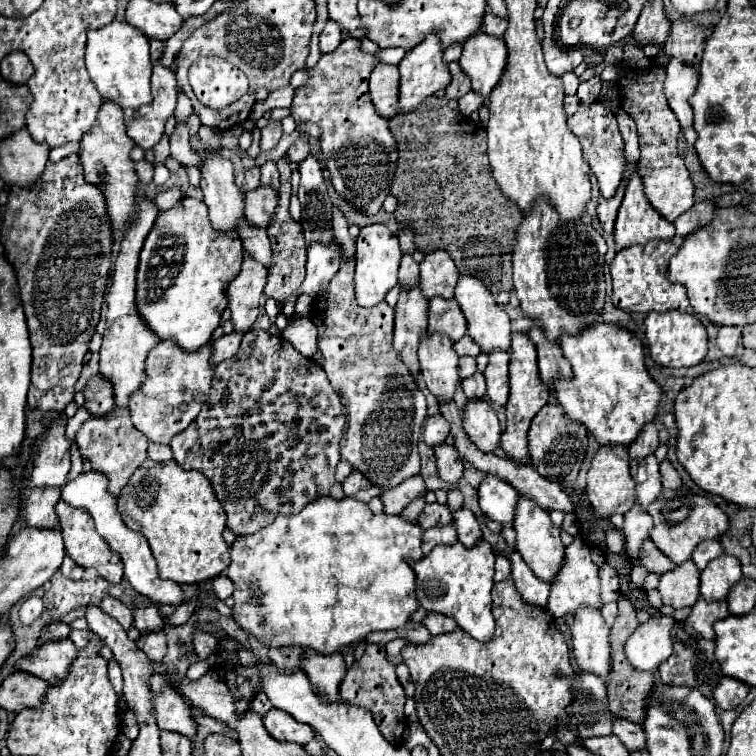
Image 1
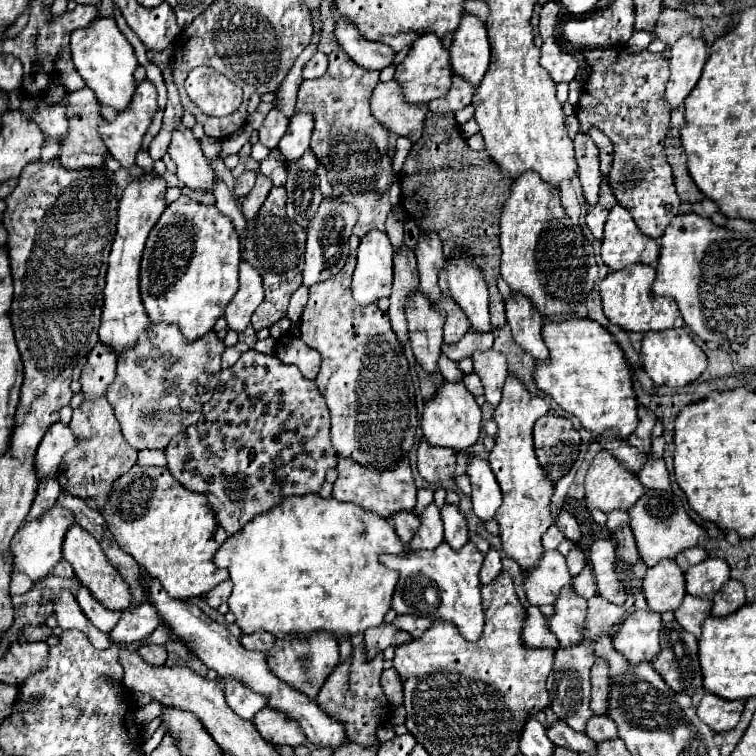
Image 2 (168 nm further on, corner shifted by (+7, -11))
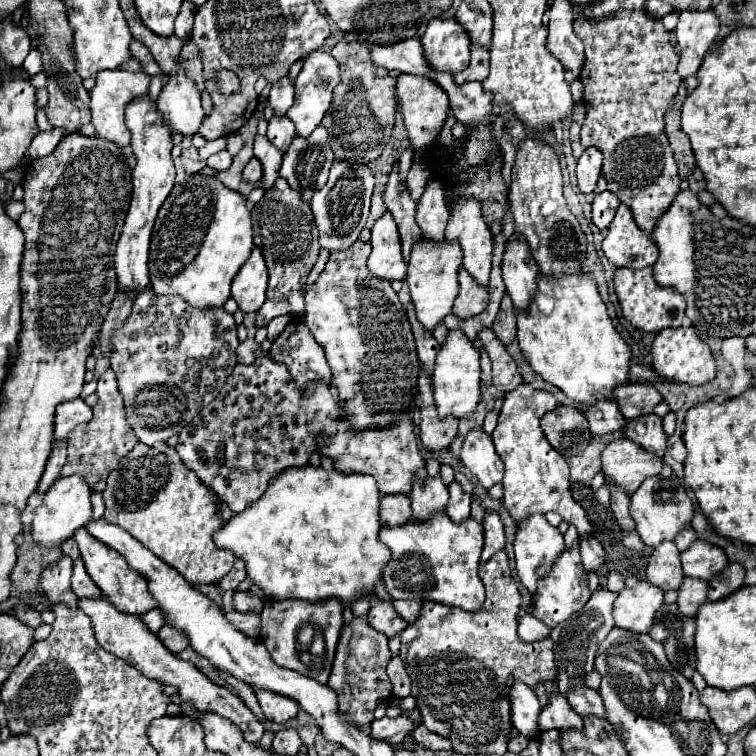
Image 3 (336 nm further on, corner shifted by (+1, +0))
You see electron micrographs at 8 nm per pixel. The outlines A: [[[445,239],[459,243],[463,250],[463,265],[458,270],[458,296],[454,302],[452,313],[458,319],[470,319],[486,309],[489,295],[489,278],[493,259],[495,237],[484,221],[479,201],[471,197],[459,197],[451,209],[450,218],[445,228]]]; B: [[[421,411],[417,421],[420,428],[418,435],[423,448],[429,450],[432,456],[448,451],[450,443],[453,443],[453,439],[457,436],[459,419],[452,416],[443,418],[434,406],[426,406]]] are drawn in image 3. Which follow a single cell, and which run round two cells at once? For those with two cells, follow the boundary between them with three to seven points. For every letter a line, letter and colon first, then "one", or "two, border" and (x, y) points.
A: two, border (461, 266), (479, 284), (487, 287)
B: one

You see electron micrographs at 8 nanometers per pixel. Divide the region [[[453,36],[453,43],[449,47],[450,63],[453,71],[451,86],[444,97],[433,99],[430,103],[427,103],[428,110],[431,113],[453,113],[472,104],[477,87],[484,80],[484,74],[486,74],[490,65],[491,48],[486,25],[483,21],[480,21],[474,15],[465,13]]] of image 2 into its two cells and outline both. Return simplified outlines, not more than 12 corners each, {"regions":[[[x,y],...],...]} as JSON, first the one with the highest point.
{"regions":[[[465,13],[449,47],[453,74],[479,87],[491,61],[486,25]],[[453,74],[448,93],[427,103],[443,114],[472,104],[477,88]]]}

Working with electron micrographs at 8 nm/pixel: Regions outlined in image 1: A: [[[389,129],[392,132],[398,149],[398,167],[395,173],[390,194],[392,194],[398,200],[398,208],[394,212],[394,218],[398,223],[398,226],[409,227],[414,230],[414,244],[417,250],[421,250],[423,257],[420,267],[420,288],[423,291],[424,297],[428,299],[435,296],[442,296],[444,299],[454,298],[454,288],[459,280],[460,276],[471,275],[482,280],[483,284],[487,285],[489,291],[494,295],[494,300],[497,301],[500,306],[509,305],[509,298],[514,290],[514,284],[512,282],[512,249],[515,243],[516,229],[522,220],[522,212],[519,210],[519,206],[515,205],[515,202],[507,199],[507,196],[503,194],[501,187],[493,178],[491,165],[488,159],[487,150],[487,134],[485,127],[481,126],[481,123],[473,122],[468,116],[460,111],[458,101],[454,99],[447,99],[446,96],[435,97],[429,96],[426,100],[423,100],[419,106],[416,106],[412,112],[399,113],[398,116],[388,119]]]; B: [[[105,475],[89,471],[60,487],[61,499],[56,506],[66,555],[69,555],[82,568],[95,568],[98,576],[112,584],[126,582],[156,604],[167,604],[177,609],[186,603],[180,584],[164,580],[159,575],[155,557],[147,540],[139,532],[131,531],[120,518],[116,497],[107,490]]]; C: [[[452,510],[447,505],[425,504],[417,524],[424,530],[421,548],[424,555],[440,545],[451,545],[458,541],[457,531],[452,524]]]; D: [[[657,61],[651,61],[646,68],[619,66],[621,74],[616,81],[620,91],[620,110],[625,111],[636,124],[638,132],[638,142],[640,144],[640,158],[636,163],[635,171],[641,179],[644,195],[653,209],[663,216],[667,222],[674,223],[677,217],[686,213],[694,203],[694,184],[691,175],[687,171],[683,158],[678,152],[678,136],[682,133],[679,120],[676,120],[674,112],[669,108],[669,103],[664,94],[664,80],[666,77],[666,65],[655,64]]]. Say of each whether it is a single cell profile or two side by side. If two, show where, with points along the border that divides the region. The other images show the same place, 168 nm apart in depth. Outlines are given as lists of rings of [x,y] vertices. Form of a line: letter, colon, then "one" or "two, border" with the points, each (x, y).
A: two, border (426, 255), (436, 248), (444, 249), (460, 275)
B: two, border (62, 500), (72, 507), (82, 508), (91, 516), (95, 530), (120, 556), (124, 578)
C: two, border (451, 524), (434, 525), (424, 530)
D: one

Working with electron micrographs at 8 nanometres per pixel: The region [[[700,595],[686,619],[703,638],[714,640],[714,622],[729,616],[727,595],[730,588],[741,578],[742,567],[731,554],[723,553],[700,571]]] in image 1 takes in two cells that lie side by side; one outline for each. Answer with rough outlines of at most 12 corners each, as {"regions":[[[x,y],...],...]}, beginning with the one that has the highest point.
{"regions":[[[726,553],[700,574],[700,596],[726,601],[743,578],[739,560]],[[702,596],[686,619],[703,638],[714,640],[714,622],[729,616],[726,601]]]}

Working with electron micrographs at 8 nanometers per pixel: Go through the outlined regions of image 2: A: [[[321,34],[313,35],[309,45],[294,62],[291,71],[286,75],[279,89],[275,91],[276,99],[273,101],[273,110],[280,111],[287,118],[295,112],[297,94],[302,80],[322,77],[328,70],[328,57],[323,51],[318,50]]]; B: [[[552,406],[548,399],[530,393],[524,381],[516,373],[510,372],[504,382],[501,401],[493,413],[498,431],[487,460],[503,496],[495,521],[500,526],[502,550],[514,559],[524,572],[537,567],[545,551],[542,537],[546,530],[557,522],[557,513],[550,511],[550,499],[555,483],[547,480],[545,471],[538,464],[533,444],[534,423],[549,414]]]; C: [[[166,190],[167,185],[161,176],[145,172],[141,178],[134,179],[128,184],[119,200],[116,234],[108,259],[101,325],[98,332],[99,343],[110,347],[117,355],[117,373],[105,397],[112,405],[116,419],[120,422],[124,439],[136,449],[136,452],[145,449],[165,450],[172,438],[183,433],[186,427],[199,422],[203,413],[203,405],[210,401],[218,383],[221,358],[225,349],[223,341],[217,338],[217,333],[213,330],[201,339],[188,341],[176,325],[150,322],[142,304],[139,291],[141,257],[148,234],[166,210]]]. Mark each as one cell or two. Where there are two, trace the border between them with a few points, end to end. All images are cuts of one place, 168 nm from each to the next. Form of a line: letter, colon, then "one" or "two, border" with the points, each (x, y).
A: two, border (317, 50), (303, 66), (301, 71), (303, 79)
B: one
C: two, border (151, 322), (132, 346), (117, 358)

